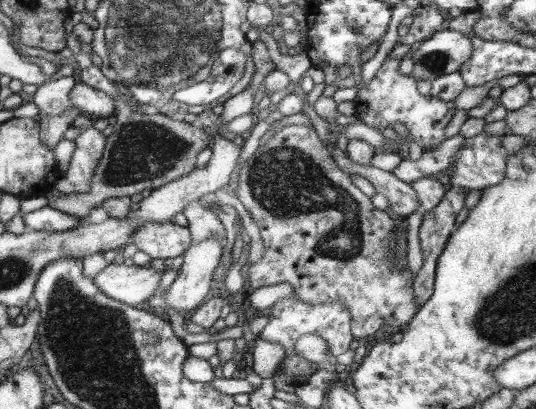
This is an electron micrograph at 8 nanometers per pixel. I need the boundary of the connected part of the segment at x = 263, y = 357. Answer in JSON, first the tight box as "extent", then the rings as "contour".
{"extent":[250,338,285,379],"contour":[[[257,338],[254,342],[253,366],[250,368],[263,379],[272,378],[285,358],[285,347],[277,342]]]}

